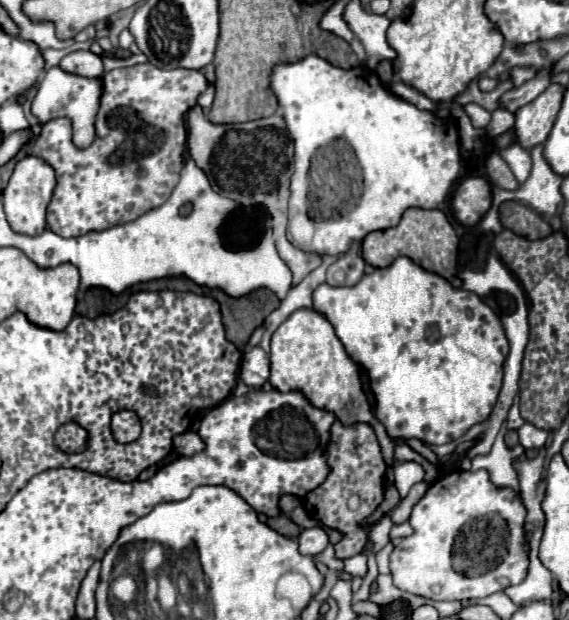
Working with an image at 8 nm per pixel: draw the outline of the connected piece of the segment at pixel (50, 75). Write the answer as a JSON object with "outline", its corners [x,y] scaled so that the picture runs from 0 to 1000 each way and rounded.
{"outline":[[[95,106],[95,110],[81,113],[77,126],[67,135],[67,148],[56,165],[56,181],[60,181],[60,187],[67,187],[70,197],[84,197],[84,194],[95,194],[105,187],[123,190],[127,210],[134,213],[134,219],[151,219],[151,235],[158,235],[162,226],[169,223],[165,190],[172,181],[176,155],[179,155],[179,129],[176,126],[148,126],[148,123],[112,116],[109,110]]]}

